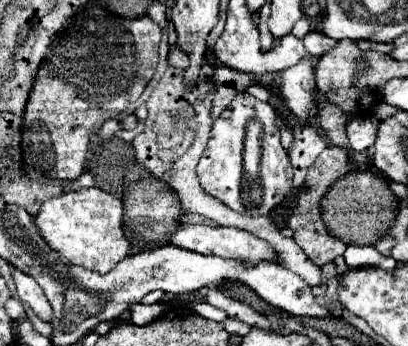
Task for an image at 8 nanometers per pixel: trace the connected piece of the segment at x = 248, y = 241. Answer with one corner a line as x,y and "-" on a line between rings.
178,224
178,228
174,230
174,234
170,236
168,244
184,248
184,250
192,250
204,256
218,256
218,258
234,258
234,260
244,260
246,264
256,264
260,260
272,260
276,262
274,250
268,246
268,242
254,238
252,234
244,232
244,230
236,230
236,228
220,228
220,226
204,226
204,224

